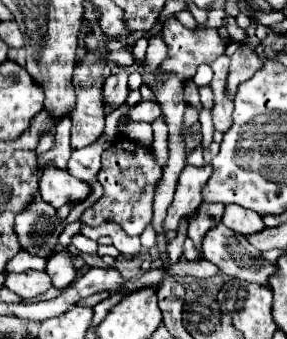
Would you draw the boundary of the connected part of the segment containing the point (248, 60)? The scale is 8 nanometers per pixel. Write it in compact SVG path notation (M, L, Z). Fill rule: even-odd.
M249 45L239 47L239 51L231 57L231 65L229 65L227 87L225 87L227 97L233 99L237 87L239 87L239 83L251 79L263 65L265 65L265 61L259 59L259 55L255 53L253 47L249 47Z

